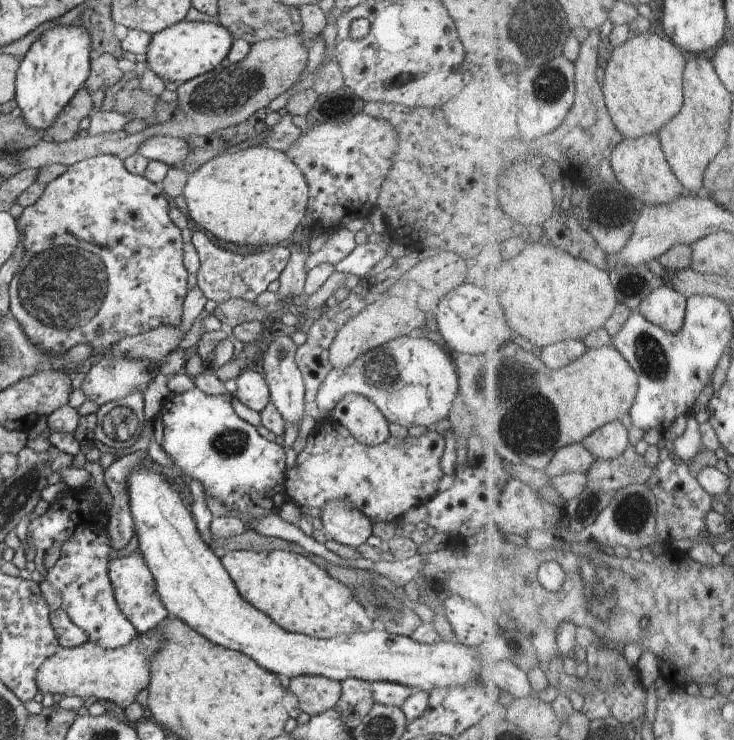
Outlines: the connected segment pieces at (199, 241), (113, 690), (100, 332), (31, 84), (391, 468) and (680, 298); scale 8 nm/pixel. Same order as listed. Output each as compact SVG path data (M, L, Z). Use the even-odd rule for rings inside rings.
M194 227L191 243L200 257L197 288L207 300L213 300L218 305L233 299L252 303L260 295L267 294L269 284L279 279L291 256L291 246L287 243L267 247L254 254L230 252L226 248L216 246L204 231L197 227Z
M154 628L116 649L105 650L90 642L78 647L62 647L38 668L35 677L37 691L42 695L61 694L84 700L94 696L99 702L106 705L115 703L124 709L135 702L142 689L149 686L149 662L161 648L161 638L161 632Z
M99 155L74 165L54 181L51 181L41 198L32 206L24 208L24 213L17 219L19 230L23 230L23 245L25 258L20 264L18 273L12 278L9 287L9 312L21 325L26 337L43 351L53 355L62 355L74 346L88 343L93 348L91 358L94 364L108 356L109 350L122 338L137 336L138 334L153 330L161 325L178 327L181 324L183 303L188 292L188 272L183 264L183 239L181 230L170 219L172 202L166 197L159 184L152 183L144 175L131 174L118 156Z
M54 26L46 31L19 62L15 99L20 120L36 131L52 127L91 72L90 34L80 26Z
M333 418L323 419L314 427L307 438L307 444L296 458L296 465L290 468L287 475L287 500L291 500L304 511L318 508L322 510L327 503L345 501L356 508L372 524L378 522L393 523L401 520L411 508L425 505L439 491L439 483L443 478L440 467L441 457L445 450L443 436L436 432L420 437L396 439L390 437L380 445L367 446L358 443L354 436Z
M668 284L657 289L639 311L668 332L682 333L688 316L688 298Z

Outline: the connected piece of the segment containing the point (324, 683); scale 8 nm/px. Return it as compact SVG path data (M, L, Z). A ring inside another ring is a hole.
M321 675L300 676L291 680L288 692L298 697L302 713L312 717L335 709L341 698L341 682Z

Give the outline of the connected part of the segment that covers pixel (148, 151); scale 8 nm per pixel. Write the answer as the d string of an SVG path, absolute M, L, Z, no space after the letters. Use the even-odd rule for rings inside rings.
M160 134L149 137L138 148L137 153L149 161L161 161L171 166L185 159L188 149L184 139Z

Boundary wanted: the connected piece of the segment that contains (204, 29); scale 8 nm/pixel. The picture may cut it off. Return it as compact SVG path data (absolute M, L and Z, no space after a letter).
M181 21L153 36L144 59L148 68L165 81L186 83L217 68L228 57L233 40L220 23Z

